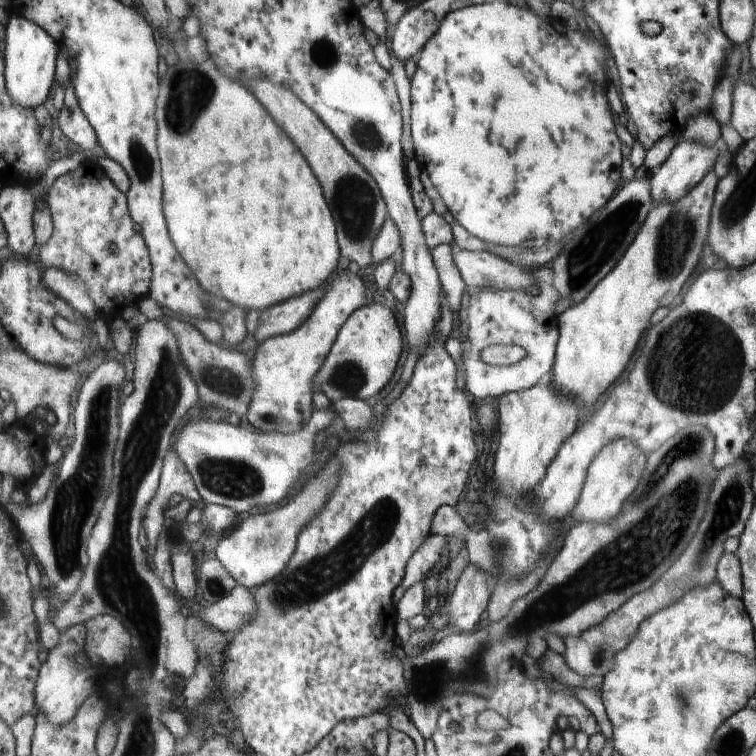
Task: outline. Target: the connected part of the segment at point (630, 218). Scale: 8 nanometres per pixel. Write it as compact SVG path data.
M652 175L638 178L623 186L622 191L566 239L559 256L550 264L556 273L554 288L562 304L579 304L609 274L640 231L648 212L653 208Z

